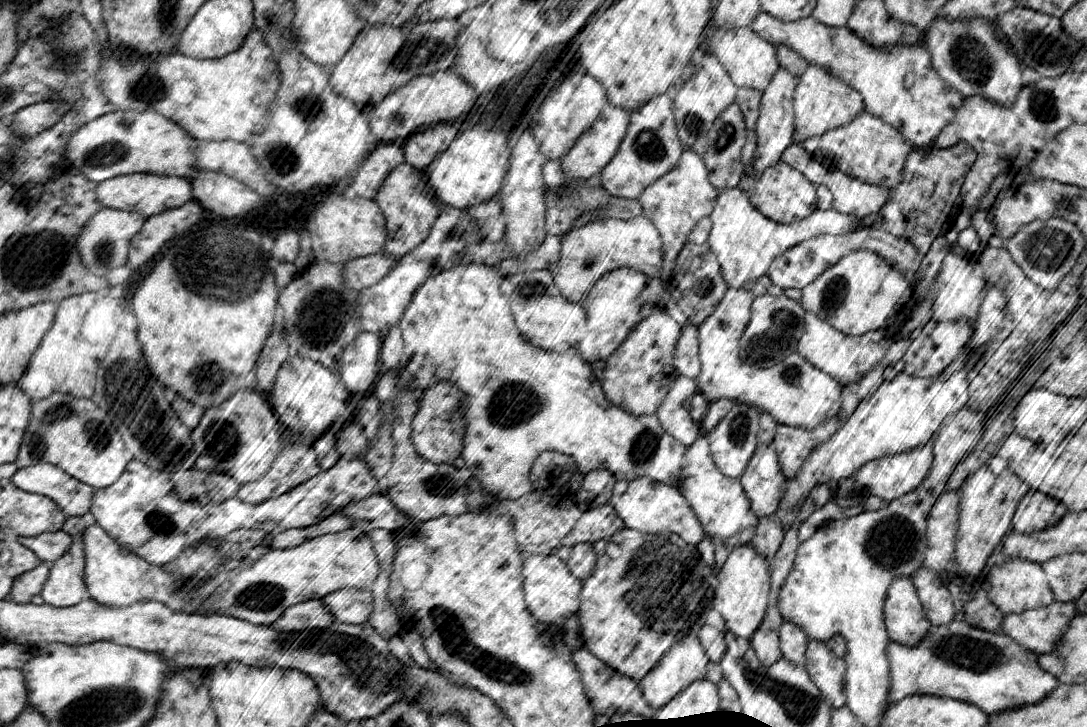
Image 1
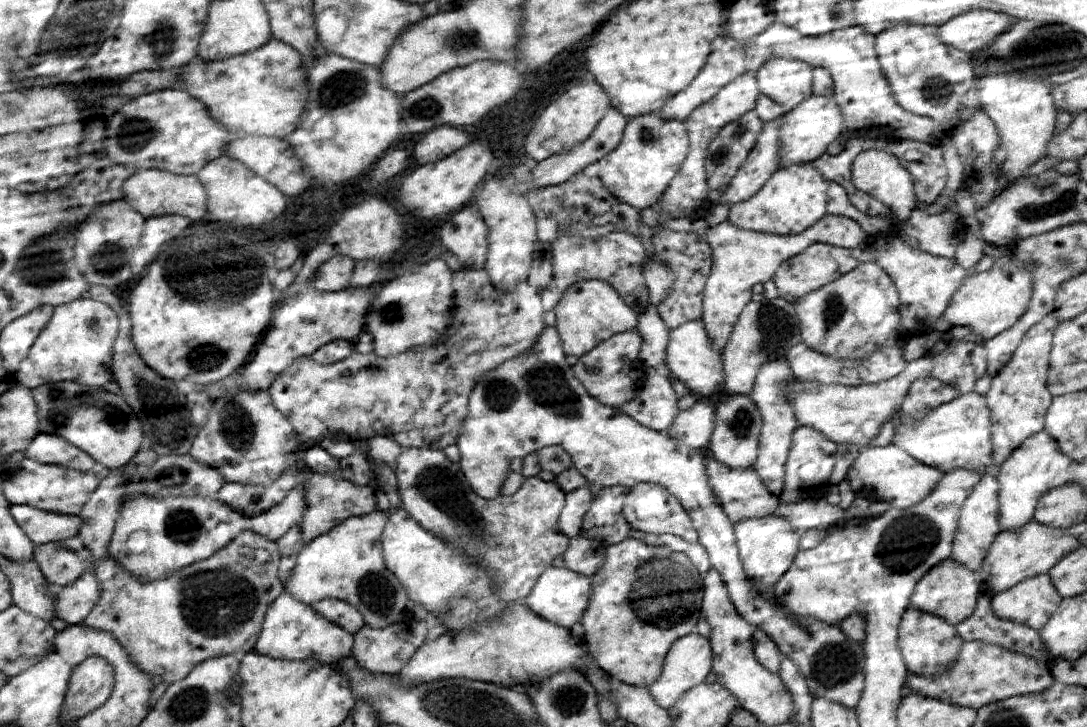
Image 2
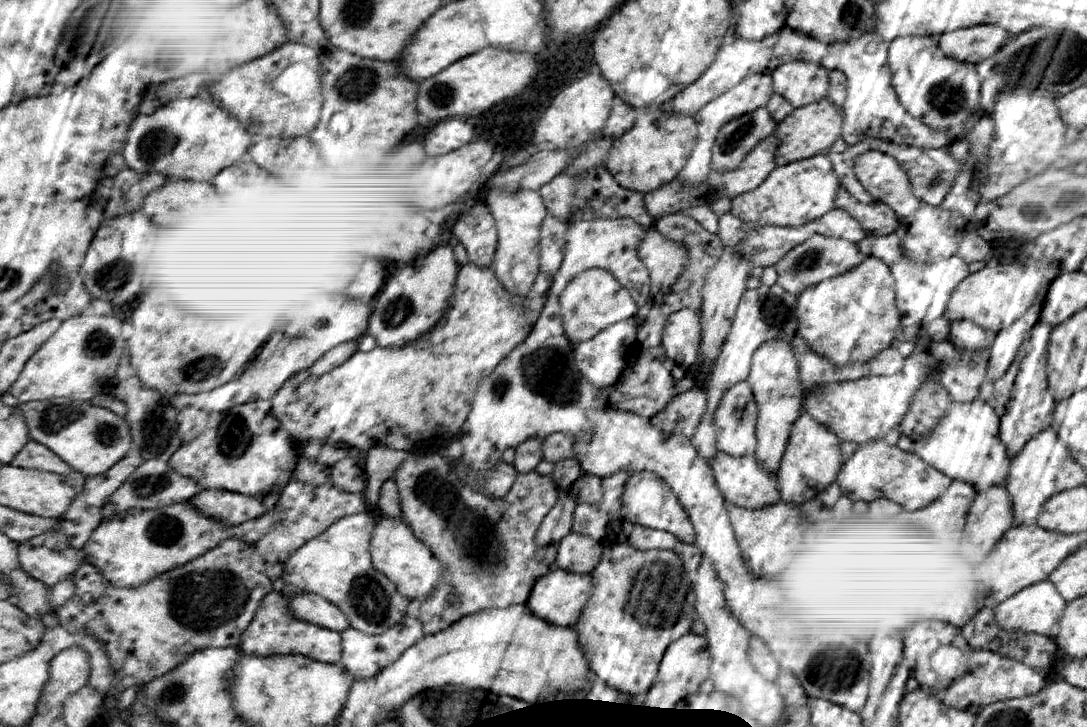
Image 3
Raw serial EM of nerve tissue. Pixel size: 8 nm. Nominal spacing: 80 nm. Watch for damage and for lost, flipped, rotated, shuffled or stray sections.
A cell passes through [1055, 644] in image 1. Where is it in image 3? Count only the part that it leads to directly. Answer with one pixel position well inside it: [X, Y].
[1086, 620]

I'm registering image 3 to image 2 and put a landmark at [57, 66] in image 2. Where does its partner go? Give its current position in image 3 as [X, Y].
[64, 78]

